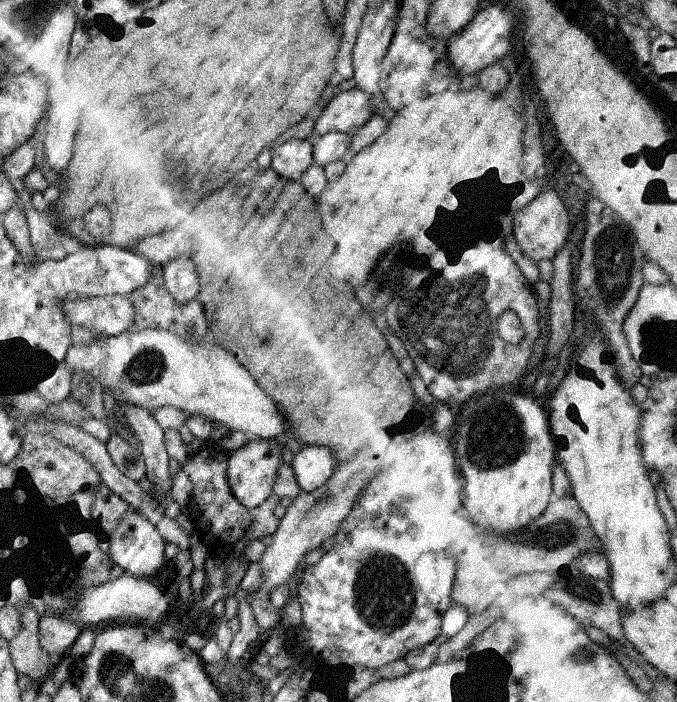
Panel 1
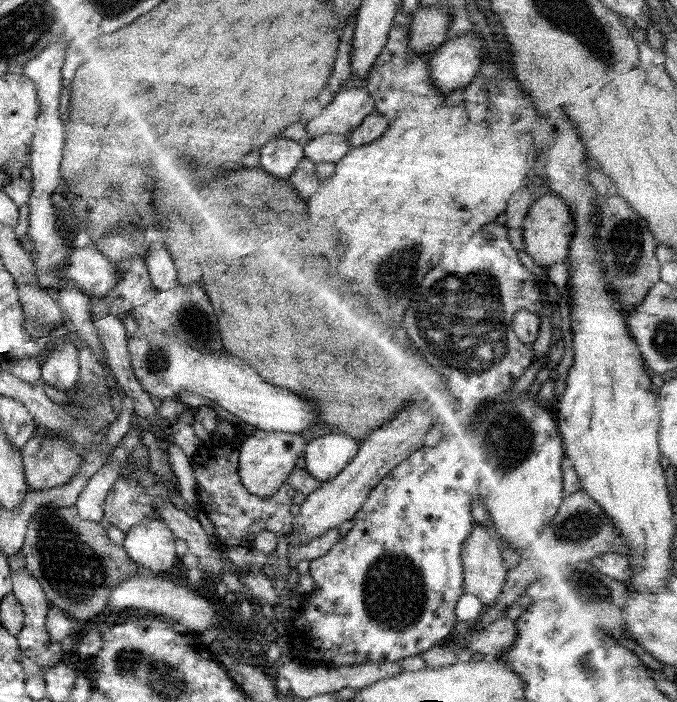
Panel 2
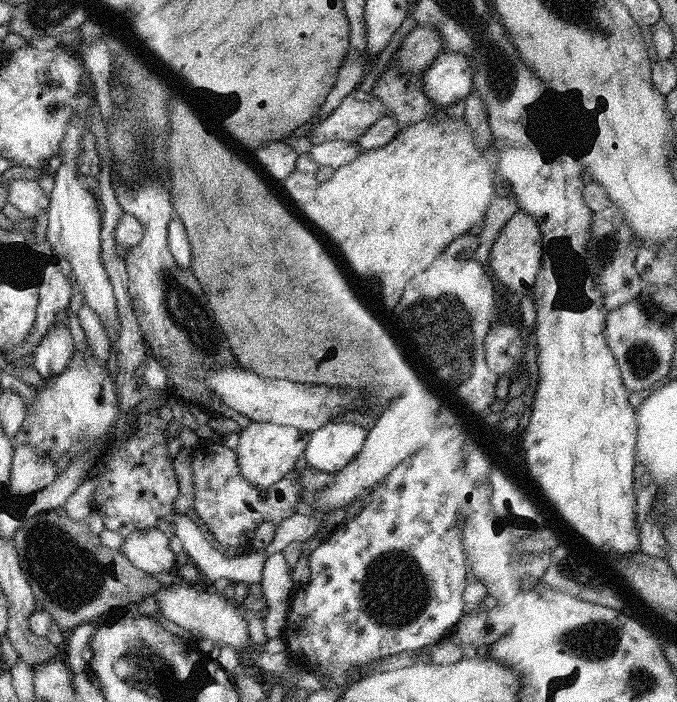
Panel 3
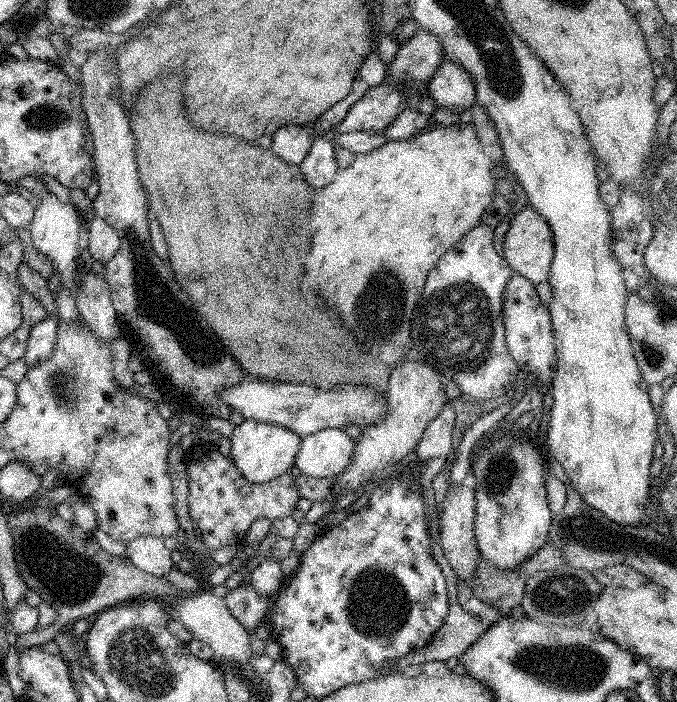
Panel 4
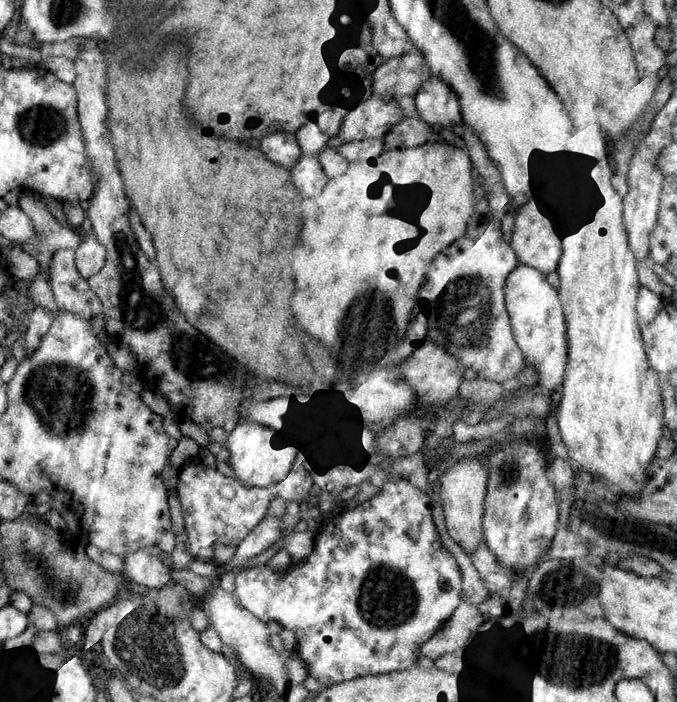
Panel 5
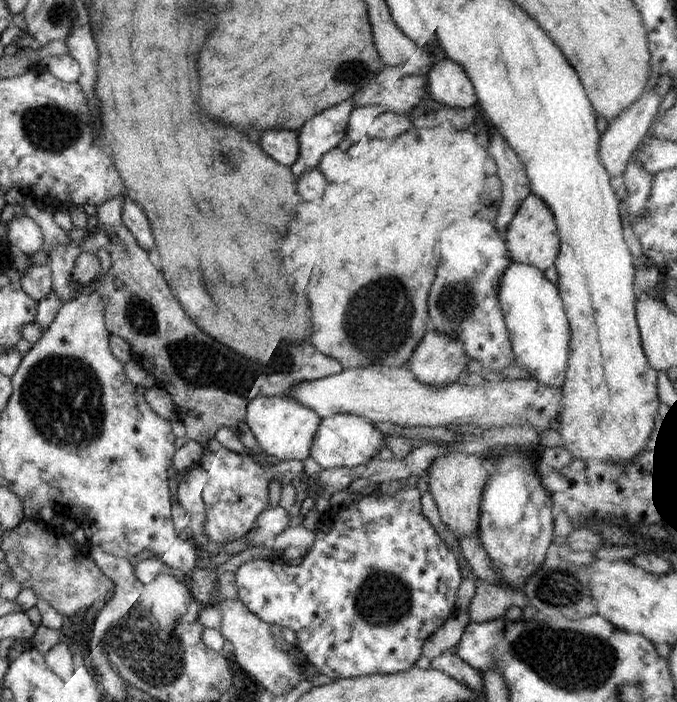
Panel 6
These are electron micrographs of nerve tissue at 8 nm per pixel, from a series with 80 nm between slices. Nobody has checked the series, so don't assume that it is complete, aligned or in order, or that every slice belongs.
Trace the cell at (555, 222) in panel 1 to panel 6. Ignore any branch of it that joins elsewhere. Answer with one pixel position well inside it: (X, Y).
(533, 239)

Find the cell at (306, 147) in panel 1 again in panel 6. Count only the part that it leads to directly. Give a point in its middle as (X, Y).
(282, 145)

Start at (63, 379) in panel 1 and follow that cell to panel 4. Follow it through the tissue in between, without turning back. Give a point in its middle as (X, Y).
(43, 337)

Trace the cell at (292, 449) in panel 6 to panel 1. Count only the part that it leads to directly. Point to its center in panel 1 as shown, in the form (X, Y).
(253, 471)

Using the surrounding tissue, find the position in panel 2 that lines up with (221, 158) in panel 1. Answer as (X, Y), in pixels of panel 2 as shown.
(211, 163)

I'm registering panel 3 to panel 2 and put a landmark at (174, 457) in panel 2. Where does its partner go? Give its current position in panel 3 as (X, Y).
(168, 456)

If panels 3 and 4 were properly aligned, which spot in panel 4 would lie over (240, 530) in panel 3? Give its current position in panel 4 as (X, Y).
(229, 532)

